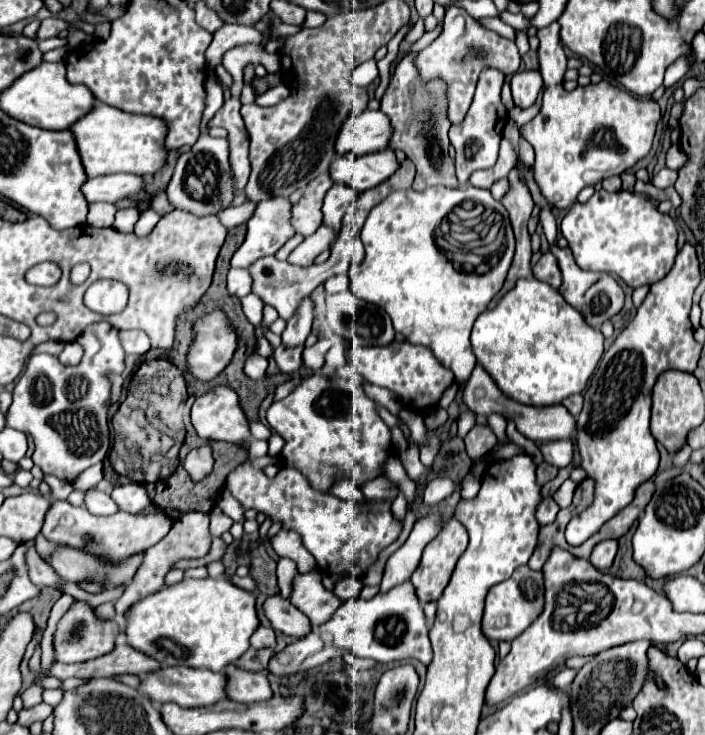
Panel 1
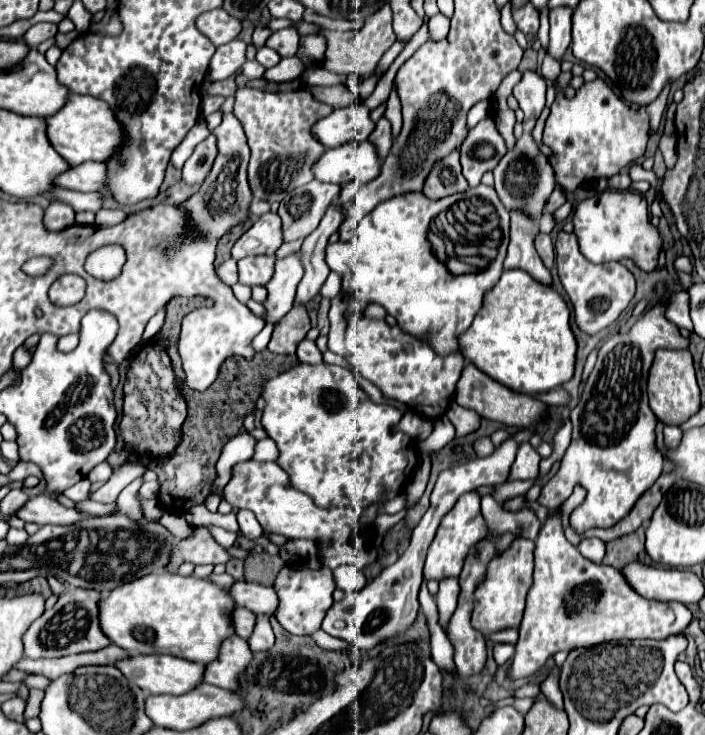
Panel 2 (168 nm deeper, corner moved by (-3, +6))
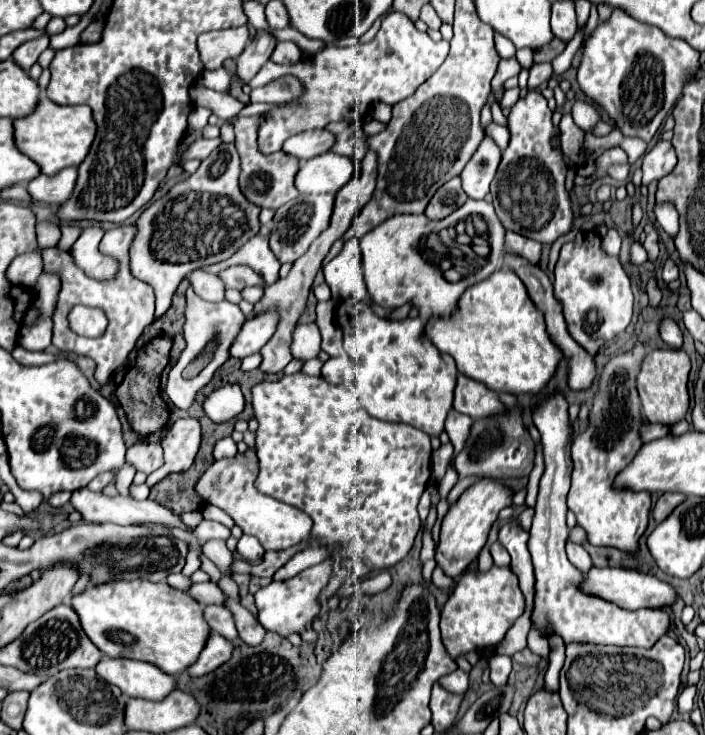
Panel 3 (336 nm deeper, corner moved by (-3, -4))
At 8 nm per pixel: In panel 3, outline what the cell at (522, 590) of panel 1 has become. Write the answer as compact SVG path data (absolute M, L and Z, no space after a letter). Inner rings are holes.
M492 567L488 573L476 573L476 575L464 573L442 609L440 629L442 629L442 641L446 643L446 651L452 657L458 657L458 653L482 651L484 647L500 643L506 631L510 629L510 625L524 613L524 609L526 609L526 601L518 587L518 577L512 573L510 567Z

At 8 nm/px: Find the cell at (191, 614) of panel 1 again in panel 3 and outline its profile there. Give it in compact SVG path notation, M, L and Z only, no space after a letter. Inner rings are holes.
M142 579L132 583L106 583L104 587L92 587L72 597L70 605L76 607L76 613L80 615L80 623L86 635L104 655L148 661L170 675L180 675L190 665L194 665L200 657L200 651L204 649L204 643L212 635L212 627L204 621L204 605L192 599L188 593L170 587L168 583L152 583Z

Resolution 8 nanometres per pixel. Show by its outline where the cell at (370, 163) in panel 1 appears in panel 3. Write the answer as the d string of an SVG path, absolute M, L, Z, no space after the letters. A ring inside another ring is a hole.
M324 153L314 159L302 161L296 175L300 193L338 193L356 175L352 157L338 153Z

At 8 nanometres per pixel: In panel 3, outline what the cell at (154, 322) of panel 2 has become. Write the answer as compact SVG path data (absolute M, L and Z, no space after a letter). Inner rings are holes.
M222 143L214 149L212 155L208 155L196 175L190 175L186 181L172 187L168 195L148 205L140 219L136 221L138 235L132 243L130 251L130 267L132 275L138 279L150 283L156 291L156 319L162 319L162 315L170 309L172 297L178 289L178 285L190 277L192 271L200 267L208 267L214 263L220 263L228 259L232 253L236 253L246 241L250 241L258 233L258 215L260 207L250 203L238 185L240 175L240 155L236 151L234 143Z

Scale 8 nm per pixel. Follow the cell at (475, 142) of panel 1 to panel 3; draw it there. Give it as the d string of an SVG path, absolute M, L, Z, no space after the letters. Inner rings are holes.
M484 137L462 171L462 189L470 199L484 199L500 165L502 151L492 137Z

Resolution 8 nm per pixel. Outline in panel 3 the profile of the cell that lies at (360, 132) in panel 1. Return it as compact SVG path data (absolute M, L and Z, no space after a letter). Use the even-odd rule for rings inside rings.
M314 129L314 131L302 131L298 135L292 135L284 143L284 151L290 155L300 157L300 161L318 157L322 153L328 153L334 145L336 137L328 129Z

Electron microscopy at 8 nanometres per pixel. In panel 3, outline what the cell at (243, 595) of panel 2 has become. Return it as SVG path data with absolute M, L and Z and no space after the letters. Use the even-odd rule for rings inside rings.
M208 581L208 583L194 583L188 593L196 601L200 601L202 605L224 605L224 601L228 599L228 595L212 581Z

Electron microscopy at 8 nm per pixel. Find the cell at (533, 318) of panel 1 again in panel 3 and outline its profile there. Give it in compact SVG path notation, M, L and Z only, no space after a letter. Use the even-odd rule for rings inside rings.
M496 271L484 283L470 287L458 303L456 317L430 319L426 323L426 335L430 335L432 343L442 353L448 353L454 357L458 371L462 375L468 375L470 379L484 383L488 389L496 393L512 393L512 395L540 393L548 385L552 375L556 373L558 363L562 359L560 347L550 339L546 331L544 315L540 313L540 309L536 309L536 305L528 297L524 283L514 271Z

